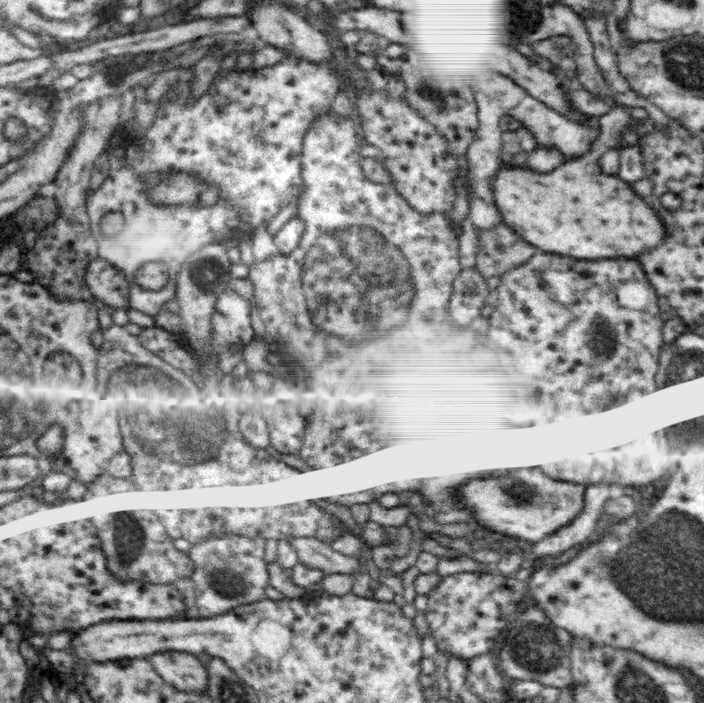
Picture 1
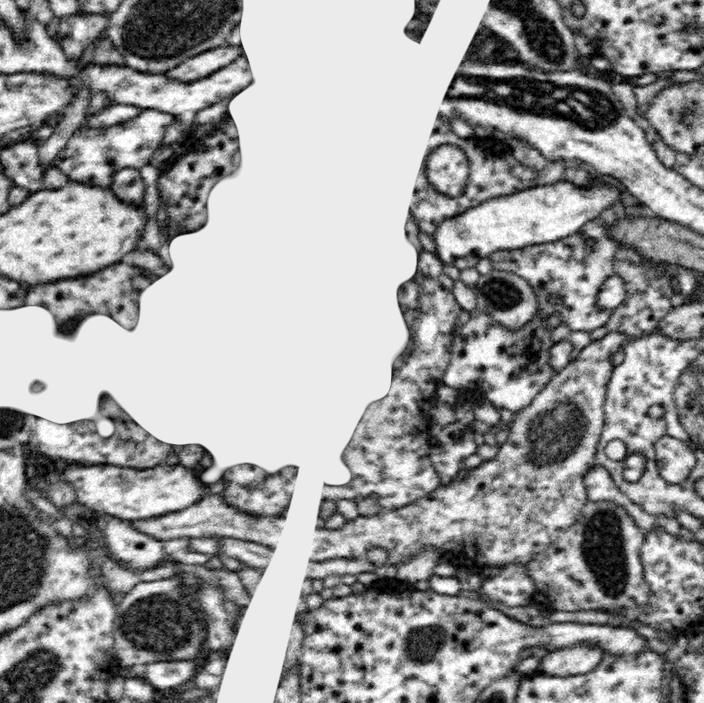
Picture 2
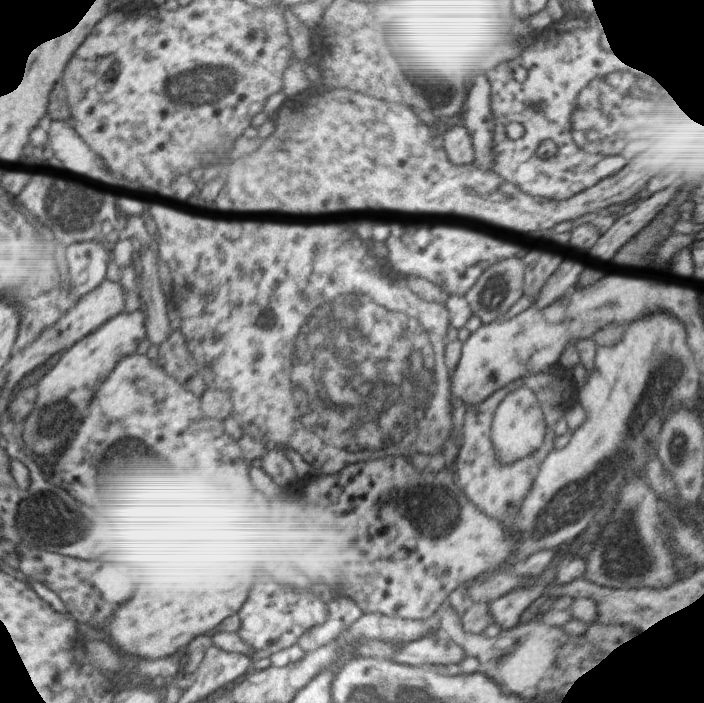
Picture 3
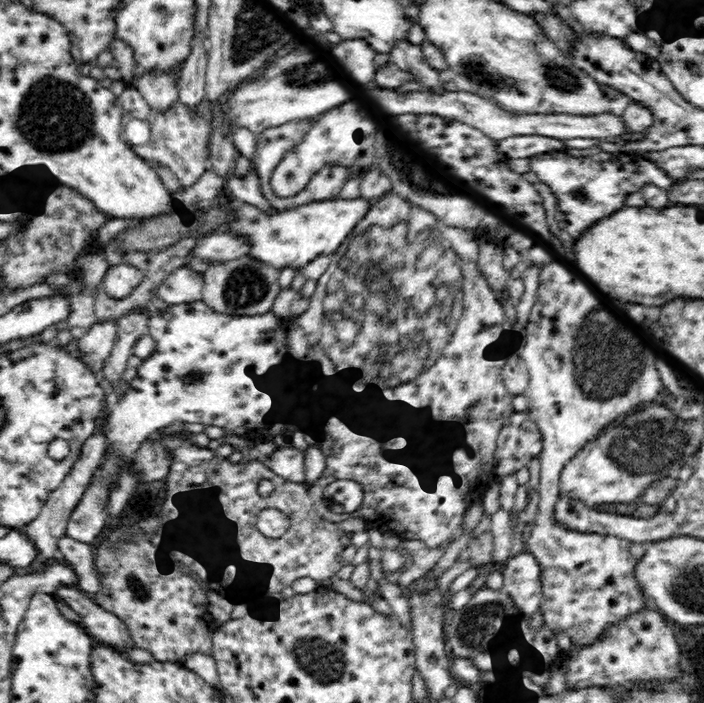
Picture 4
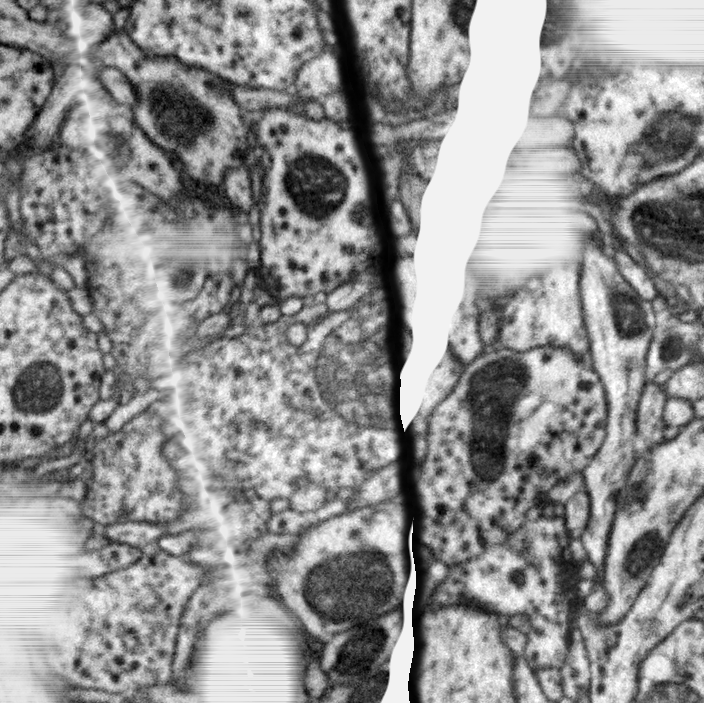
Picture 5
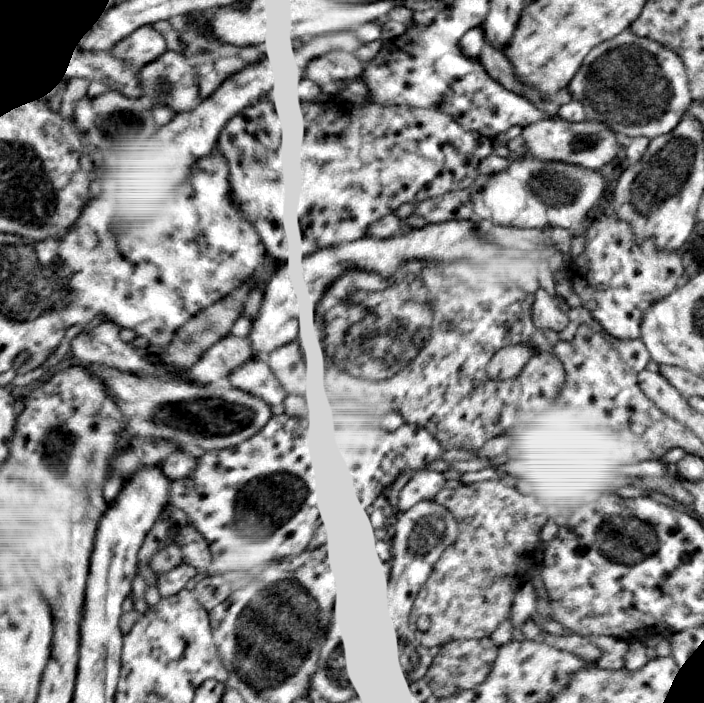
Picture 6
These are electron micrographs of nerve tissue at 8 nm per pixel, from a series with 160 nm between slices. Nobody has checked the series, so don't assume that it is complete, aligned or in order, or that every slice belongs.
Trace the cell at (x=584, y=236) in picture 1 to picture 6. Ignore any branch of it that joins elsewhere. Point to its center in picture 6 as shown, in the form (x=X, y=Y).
(x=555, y=36)

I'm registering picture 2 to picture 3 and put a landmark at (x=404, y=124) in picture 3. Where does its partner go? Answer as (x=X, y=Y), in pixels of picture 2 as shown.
(x=553, y=522)

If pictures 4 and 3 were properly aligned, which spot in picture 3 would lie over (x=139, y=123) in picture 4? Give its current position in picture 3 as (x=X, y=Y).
(x=659, y=357)

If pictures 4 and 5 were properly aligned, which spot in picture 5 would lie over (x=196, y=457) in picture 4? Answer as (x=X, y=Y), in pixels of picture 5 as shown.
(x=241, y=202)

